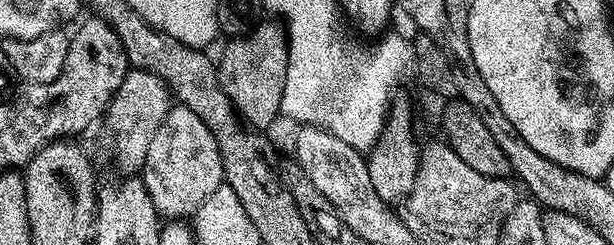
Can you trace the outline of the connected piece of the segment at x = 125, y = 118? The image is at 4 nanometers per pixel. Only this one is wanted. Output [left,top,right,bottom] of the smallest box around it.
[106,70,170,174]

